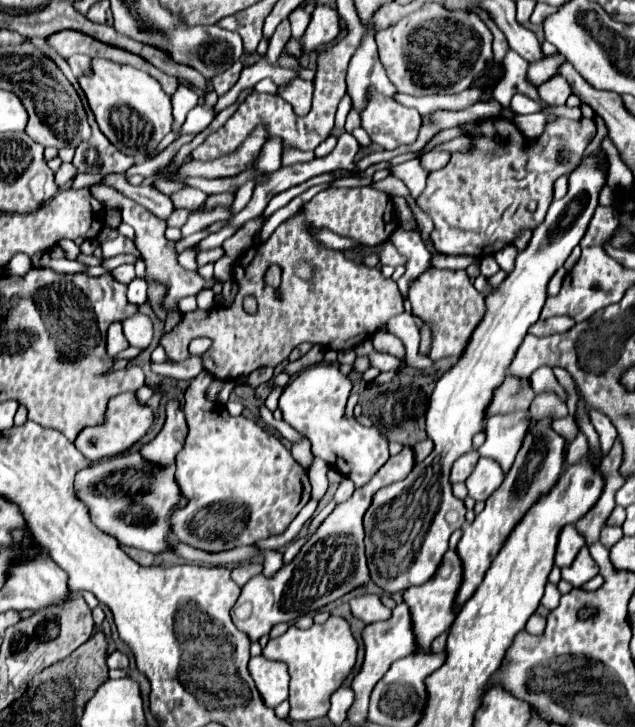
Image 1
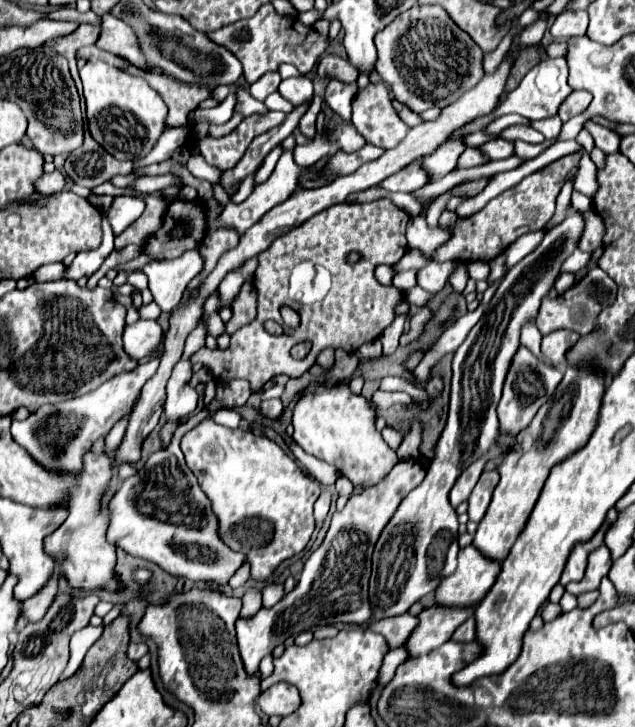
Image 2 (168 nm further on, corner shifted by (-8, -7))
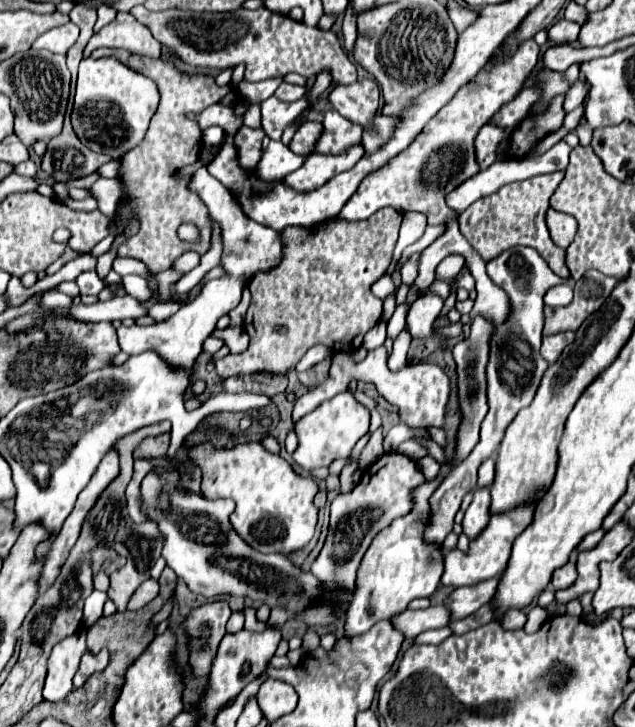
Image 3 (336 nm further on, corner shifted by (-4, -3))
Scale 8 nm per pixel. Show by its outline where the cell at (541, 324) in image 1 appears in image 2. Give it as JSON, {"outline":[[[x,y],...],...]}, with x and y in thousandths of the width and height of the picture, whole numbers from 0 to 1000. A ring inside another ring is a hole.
{"outline":[[[872,455],[869,461],[860,461],[854,466],[854,488],[863,499],[876,502],[876,505],[888,505],[891,502],[891,486],[894,480],[901,480],[907,475],[907,469],[913,466],[913,461],[907,461],[904,455]]]}

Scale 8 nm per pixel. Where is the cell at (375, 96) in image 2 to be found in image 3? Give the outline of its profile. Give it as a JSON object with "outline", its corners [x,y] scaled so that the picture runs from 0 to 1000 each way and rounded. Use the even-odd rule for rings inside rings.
{"outline":[[[592,109],[535,117],[520,125],[517,139],[539,161],[583,180],[589,177],[589,161],[598,153],[598,117],[592,117]]]}

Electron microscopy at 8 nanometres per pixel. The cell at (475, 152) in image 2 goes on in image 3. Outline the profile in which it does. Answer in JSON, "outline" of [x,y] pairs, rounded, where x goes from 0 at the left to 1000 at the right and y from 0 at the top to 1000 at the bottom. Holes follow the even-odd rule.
{"outline":[[[762,172],[753,186],[750,186],[750,221],[756,227],[756,232],[772,230],[781,221],[781,202],[784,197],[794,191],[794,180],[791,175],[781,172]]]}

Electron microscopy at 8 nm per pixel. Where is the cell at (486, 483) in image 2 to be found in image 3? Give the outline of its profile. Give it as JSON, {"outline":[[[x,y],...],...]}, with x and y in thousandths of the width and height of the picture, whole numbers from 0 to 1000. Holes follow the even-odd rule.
{"outline":[[[753,670],[728,714],[728,728],[737,736],[737,741],[746,741],[769,722],[769,695],[772,695],[769,670]]]}

